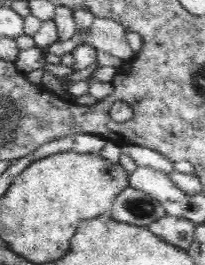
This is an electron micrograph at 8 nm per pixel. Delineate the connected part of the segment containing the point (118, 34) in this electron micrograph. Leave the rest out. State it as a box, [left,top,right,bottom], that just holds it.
[86,18,137,63]

